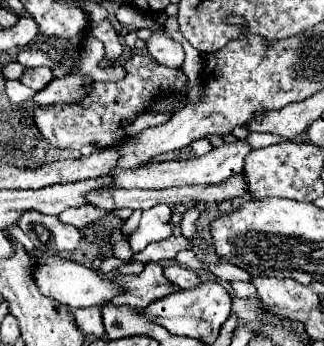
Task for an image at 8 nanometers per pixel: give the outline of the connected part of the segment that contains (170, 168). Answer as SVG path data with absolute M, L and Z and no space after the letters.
M237 139L235 143L223 143L217 149L211 149L203 157L191 157L187 161L171 161L171 163L151 163L141 165L137 169L113 169L113 187L123 189L165 189L165 187L179 187L179 185L217 185L223 183L243 171L243 159L251 153L251 145L245 139Z

